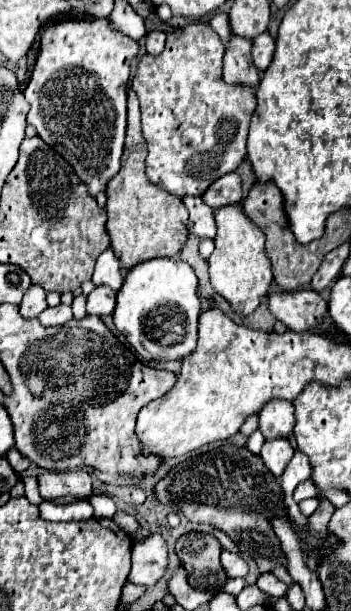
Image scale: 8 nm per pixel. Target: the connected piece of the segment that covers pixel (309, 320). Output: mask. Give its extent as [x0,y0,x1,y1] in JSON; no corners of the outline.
[268,290,328,332]

